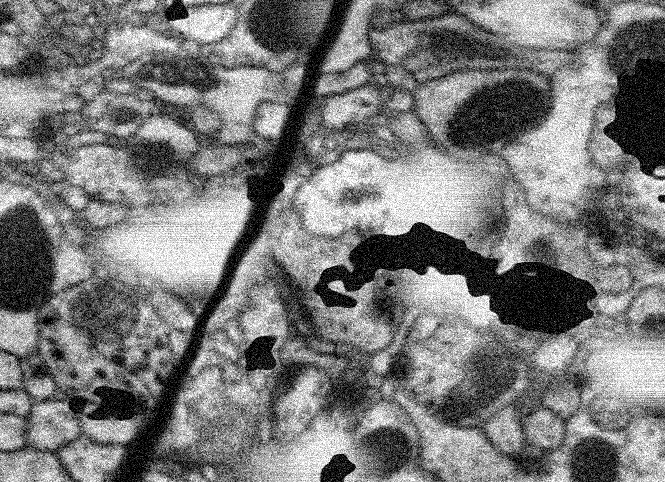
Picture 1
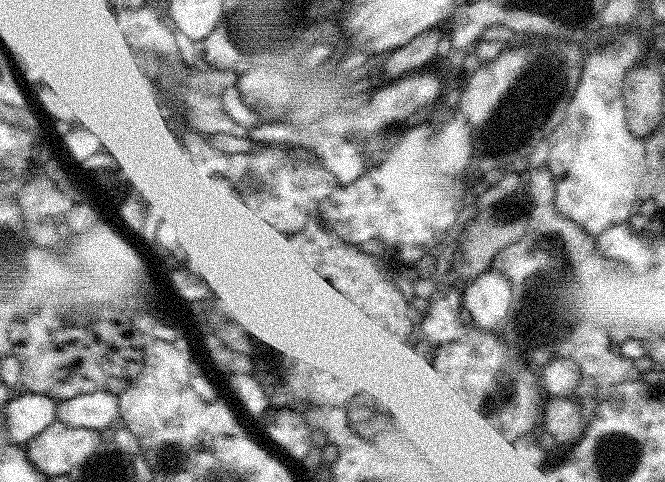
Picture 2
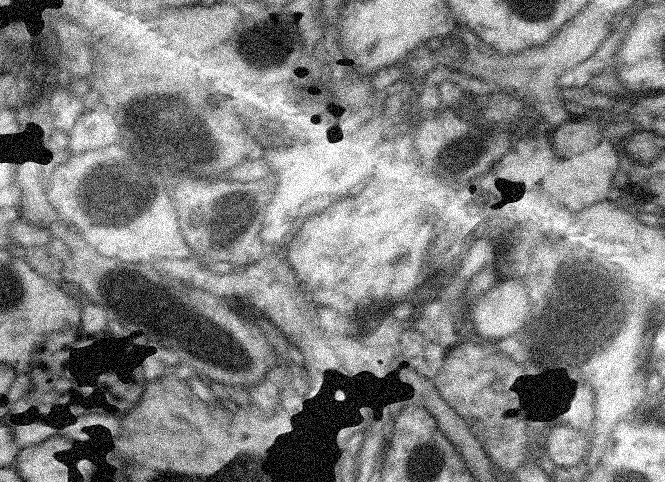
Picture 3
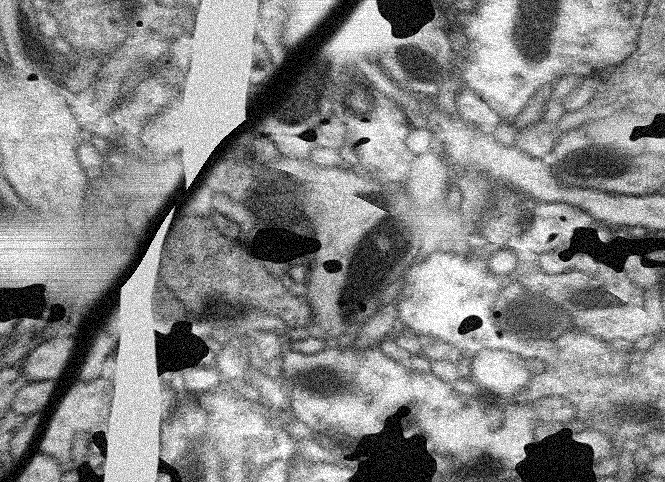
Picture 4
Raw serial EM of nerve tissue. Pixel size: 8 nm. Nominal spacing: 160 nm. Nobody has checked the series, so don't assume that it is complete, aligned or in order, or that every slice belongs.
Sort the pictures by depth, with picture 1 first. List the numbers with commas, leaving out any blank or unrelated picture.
1, 2, 3, 4

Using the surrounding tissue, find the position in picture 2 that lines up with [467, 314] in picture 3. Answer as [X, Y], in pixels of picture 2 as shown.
[460, 311]

